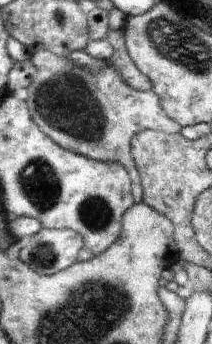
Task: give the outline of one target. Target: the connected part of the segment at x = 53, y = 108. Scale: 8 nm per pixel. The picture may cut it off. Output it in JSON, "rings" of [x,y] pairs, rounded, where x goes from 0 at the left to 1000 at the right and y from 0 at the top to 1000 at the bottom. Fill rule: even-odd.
{"rings":[[[189,145],[146,157],[132,180],[156,192],[156,235],[127,247],[118,282],[142,337],[193,369],[198,384],[231,395],[264,419],[330,442],[382,448],[448,468],[547,468],[608,497],[623,520],[632,576],[656,590],[679,576],[679,552],[665,538],[665,503],[637,480],[623,445],[627,398],[679,375],[774,381],[802,390],[854,384],[854,358],[807,346],[759,308],[759,288],[708,265],[646,265],[594,244],[571,227],[566,209],[528,192],[509,192],[443,212],[410,206],[401,195],[368,192],[325,169],[259,160],[231,145]]]}

